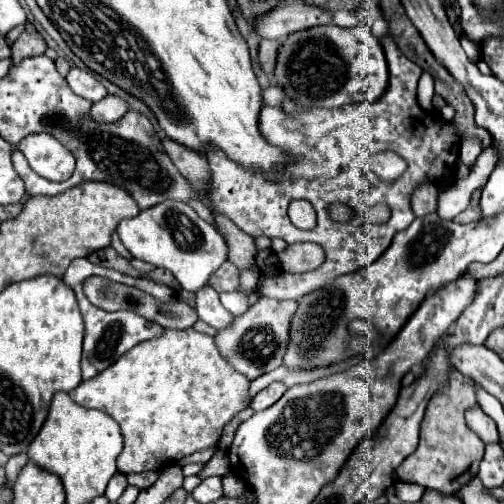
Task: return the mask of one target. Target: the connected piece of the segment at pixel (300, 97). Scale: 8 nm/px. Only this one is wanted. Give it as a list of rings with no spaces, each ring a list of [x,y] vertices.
[[[366,23],[352,29],[318,25],[290,33],[278,47],[274,85],[298,107],[334,109],[362,101],[378,101],[388,89],[388,65],[384,49]]]

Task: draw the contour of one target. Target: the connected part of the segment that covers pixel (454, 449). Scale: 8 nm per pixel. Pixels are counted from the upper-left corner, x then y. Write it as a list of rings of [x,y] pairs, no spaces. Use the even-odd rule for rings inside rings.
[[[454,369],[450,373],[448,385],[442,387],[430,399],[426,407],[426,415],[420,425],[418,449],[412,455],[408,455],[402,461],[402,465],[396,469],[394,473],[396,481],[416,483],[416,485],[452,495],[456,489],[448,489],[448,483],[464,483],[470,479],[464,475],[476,475],[478,465],[484,457],[484,443],[464,421],[464,411],[472,405],[476,405],[474,381]]]

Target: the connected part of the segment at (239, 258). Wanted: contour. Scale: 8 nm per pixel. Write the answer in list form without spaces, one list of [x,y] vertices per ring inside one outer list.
[[[216,215],[216,225],[220,229],[220,233],[226,237],[230,253],[228,259],[238,267],[238,269],[246,269],[254,263],[256,257],[256,247],[254,247],[254,239],[248,237],[248,233],[244,233],[242,229],[238,229],[236,225],[232,225],[232,221],[228,221],[226,217]]]

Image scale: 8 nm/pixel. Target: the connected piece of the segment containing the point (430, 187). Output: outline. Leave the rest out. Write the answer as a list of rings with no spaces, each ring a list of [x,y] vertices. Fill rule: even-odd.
[[[430,181],[420,183],[414,189],[412,199],[410,199],[410,205],[412,205],[414,215],[420,217],[420,215],[434,213],[436,211],[436,197],[438,197],[438,187],[434,183],[430,183]]]

